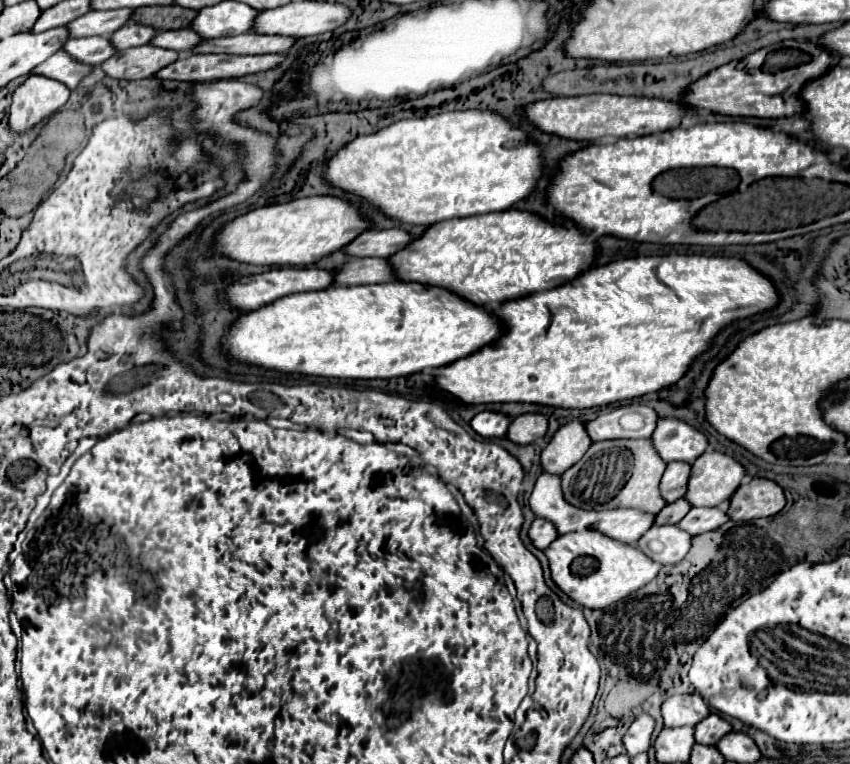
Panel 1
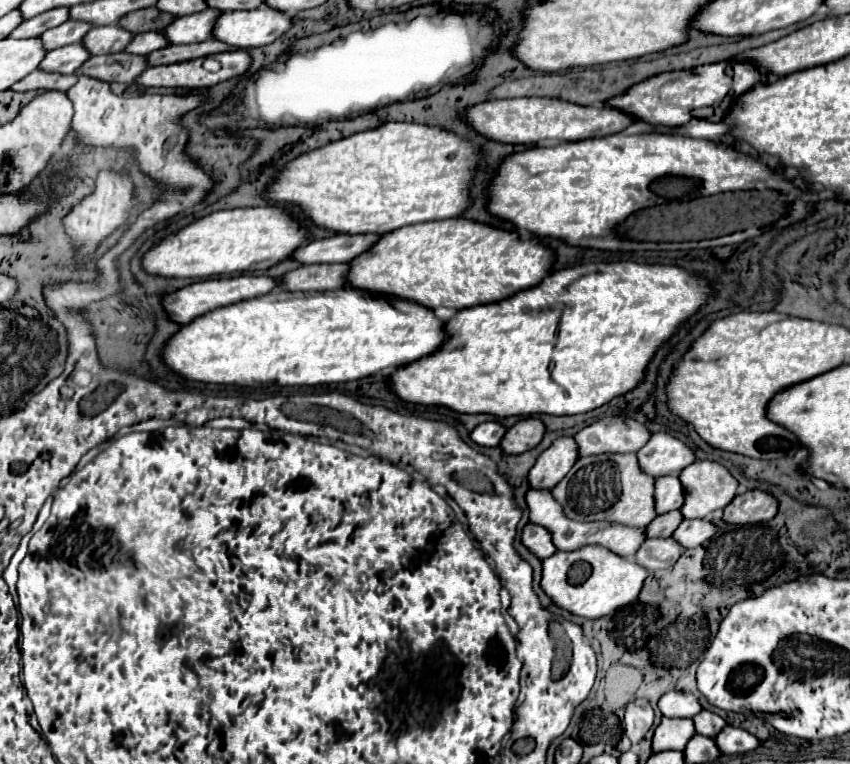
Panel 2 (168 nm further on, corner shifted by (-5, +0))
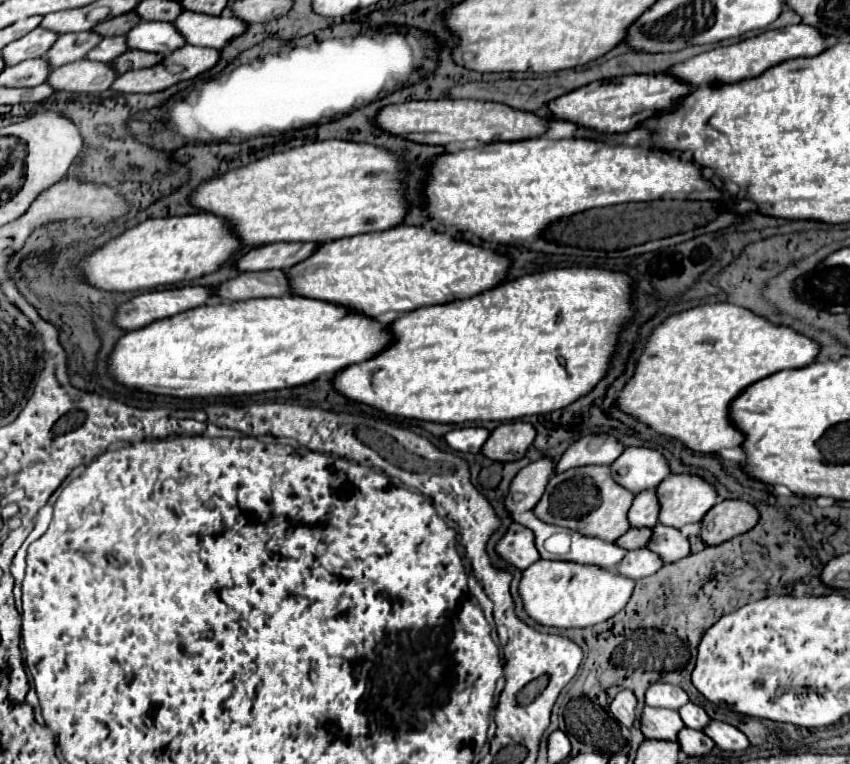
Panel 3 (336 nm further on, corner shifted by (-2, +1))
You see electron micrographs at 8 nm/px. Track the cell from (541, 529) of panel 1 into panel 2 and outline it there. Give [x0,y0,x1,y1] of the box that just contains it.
[522,523,556,559]

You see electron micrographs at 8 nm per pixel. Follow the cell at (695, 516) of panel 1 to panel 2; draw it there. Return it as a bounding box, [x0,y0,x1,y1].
[672,519,718,549]

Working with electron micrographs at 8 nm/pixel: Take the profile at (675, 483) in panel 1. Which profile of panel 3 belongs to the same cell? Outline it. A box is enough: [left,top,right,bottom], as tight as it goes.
[627,490,659,528]

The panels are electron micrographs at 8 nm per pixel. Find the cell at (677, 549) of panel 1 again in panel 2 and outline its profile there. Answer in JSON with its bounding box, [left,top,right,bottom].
[636,537,684,571]

